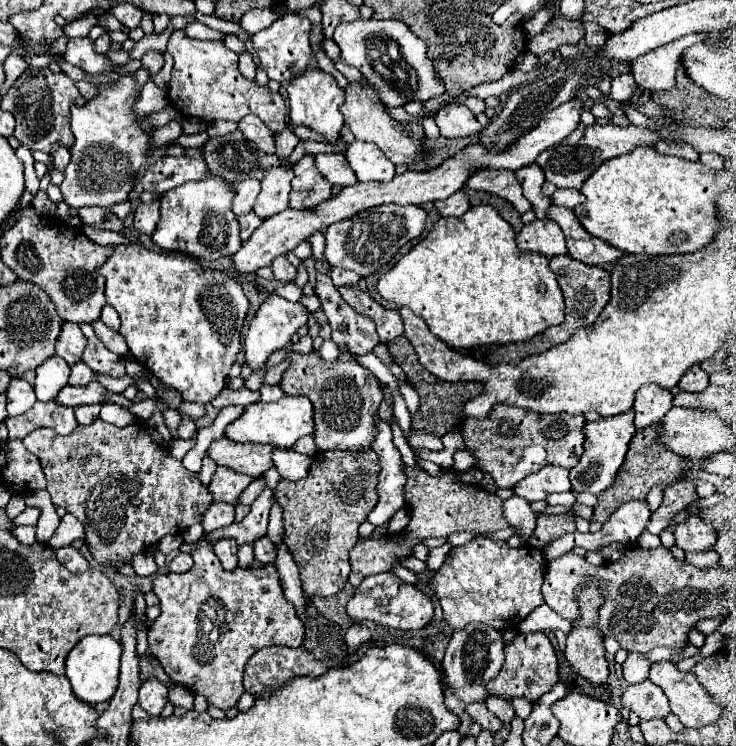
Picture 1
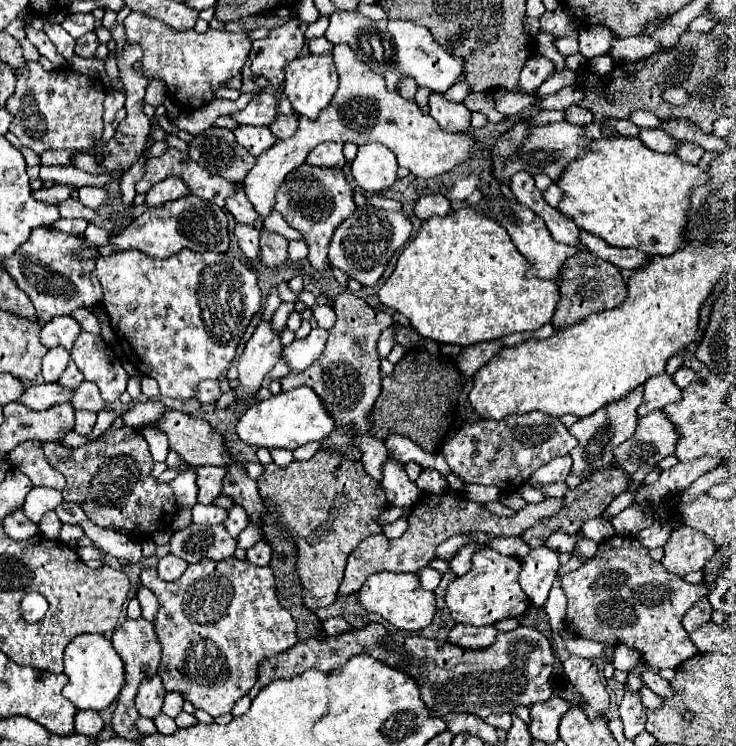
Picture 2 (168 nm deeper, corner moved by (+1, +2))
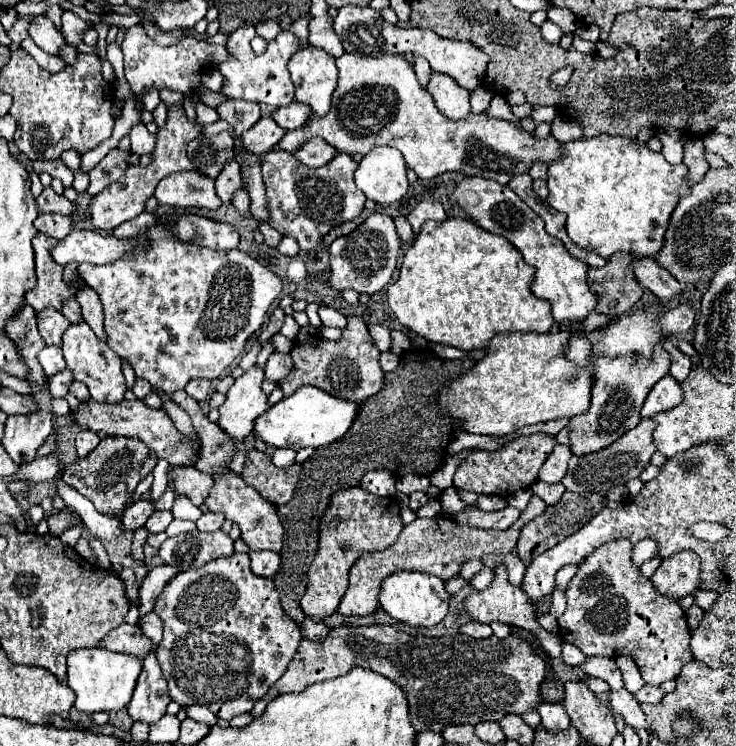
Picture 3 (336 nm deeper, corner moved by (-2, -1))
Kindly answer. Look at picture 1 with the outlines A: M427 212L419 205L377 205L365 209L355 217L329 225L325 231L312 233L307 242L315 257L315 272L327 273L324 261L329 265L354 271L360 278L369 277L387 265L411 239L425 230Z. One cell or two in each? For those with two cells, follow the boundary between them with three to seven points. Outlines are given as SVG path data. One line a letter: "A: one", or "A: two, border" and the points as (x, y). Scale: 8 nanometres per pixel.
A: two, border (323, 231), (323, 255), (325, 259)

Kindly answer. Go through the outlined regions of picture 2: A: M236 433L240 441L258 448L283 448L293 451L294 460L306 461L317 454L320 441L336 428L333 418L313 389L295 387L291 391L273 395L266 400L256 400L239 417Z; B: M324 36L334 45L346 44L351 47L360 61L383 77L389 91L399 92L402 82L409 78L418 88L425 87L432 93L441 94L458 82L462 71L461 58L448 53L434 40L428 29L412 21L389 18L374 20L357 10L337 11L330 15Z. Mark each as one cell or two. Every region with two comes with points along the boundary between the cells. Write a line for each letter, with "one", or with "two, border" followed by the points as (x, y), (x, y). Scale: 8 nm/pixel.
A: two, border (319, 442), (306, 442), (292, 450)
B: one

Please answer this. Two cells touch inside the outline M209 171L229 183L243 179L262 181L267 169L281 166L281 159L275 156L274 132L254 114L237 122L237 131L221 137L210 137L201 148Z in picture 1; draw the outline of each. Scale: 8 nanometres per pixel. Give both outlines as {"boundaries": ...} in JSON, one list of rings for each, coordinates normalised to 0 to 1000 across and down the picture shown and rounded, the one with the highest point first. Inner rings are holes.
{"boundaries":[[[[345,153],[336,154],[332,160],[322,164],[322,174],[329,178],[333,186],[342,189],[353,202],[374,206],[372,177]]],[[[325,174],[300,184],[285,184],[273,202],[287,233],[311,245],[330,240],[355,244],[363,227],[382,223],[380,212],[353,202]]]]}

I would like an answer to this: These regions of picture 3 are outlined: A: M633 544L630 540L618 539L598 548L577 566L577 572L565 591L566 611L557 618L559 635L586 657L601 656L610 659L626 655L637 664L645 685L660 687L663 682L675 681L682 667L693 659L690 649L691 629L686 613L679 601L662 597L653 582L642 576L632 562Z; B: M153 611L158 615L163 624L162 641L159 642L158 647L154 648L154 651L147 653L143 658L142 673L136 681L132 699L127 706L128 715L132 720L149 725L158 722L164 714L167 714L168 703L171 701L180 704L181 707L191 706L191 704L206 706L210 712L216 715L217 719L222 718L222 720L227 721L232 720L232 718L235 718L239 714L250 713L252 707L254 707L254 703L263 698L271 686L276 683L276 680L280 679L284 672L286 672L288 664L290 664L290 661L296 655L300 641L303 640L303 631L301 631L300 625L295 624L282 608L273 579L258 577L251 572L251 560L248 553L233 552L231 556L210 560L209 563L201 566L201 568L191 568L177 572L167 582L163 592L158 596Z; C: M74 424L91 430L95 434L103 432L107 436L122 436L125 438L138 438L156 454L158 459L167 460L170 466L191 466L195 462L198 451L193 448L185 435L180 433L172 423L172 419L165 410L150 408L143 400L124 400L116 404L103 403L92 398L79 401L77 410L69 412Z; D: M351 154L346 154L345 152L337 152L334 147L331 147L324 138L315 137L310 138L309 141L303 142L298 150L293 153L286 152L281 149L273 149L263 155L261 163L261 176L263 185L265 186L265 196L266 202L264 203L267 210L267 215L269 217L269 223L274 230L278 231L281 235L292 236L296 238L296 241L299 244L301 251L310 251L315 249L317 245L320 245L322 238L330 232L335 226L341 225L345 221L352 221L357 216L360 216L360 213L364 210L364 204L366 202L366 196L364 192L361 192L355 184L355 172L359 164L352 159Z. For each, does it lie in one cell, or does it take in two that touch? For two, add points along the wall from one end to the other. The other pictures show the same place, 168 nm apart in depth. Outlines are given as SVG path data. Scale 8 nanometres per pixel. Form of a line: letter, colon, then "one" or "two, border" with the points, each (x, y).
A: one
B: two, border (154, 651), (162, 676), (171, 700)
C: one
D: two, border (293, 152), (293, 155), (298, 160), (310, 167), (317, 167), (326, 163), (337, 152)

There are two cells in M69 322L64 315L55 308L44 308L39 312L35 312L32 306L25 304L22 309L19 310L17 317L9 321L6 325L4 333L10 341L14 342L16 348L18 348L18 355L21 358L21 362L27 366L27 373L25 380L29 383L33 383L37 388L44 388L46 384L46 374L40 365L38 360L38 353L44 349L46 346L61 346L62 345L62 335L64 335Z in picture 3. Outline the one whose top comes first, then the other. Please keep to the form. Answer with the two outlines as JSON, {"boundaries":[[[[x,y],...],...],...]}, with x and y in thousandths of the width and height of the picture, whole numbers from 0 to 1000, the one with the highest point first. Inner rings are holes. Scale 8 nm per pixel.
{"boundaries":[[[[39,408],[31,409],[23,425],[8,436],[5,446],[19,458],[29,485],[37,491],[34,509],[48,515],[50,520],[60,520],[64,505],[50,479],[63,461],[52,445],[46,413]]],[[[60,413],[49,418],[50,438],[63,464],[83,464],[94,432],[87,422],[75,413]]]]}

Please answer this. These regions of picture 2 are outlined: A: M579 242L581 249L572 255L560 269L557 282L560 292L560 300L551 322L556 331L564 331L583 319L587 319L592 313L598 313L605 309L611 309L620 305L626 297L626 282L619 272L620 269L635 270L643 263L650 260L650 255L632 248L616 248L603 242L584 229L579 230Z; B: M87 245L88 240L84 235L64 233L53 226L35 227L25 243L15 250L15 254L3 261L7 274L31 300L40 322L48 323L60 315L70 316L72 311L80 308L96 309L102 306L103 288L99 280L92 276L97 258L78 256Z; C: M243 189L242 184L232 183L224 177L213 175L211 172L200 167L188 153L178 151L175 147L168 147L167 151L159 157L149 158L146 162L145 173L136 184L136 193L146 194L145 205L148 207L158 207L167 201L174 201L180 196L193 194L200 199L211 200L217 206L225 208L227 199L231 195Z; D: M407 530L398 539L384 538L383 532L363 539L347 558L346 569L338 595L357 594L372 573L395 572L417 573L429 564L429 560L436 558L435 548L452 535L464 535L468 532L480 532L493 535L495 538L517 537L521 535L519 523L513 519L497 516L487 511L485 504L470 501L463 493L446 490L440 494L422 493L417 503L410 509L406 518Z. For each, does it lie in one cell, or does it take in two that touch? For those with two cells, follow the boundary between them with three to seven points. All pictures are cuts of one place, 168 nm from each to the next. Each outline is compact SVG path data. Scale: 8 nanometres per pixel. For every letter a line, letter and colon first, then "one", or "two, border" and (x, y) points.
A: two, border (581, 249), (589, 250), (600, 258), (611, 262), (619, 269)
B: one
C: two, border (190, 193), (177, 177), (170, 176), (157, 182), (146, 194)
D: one

